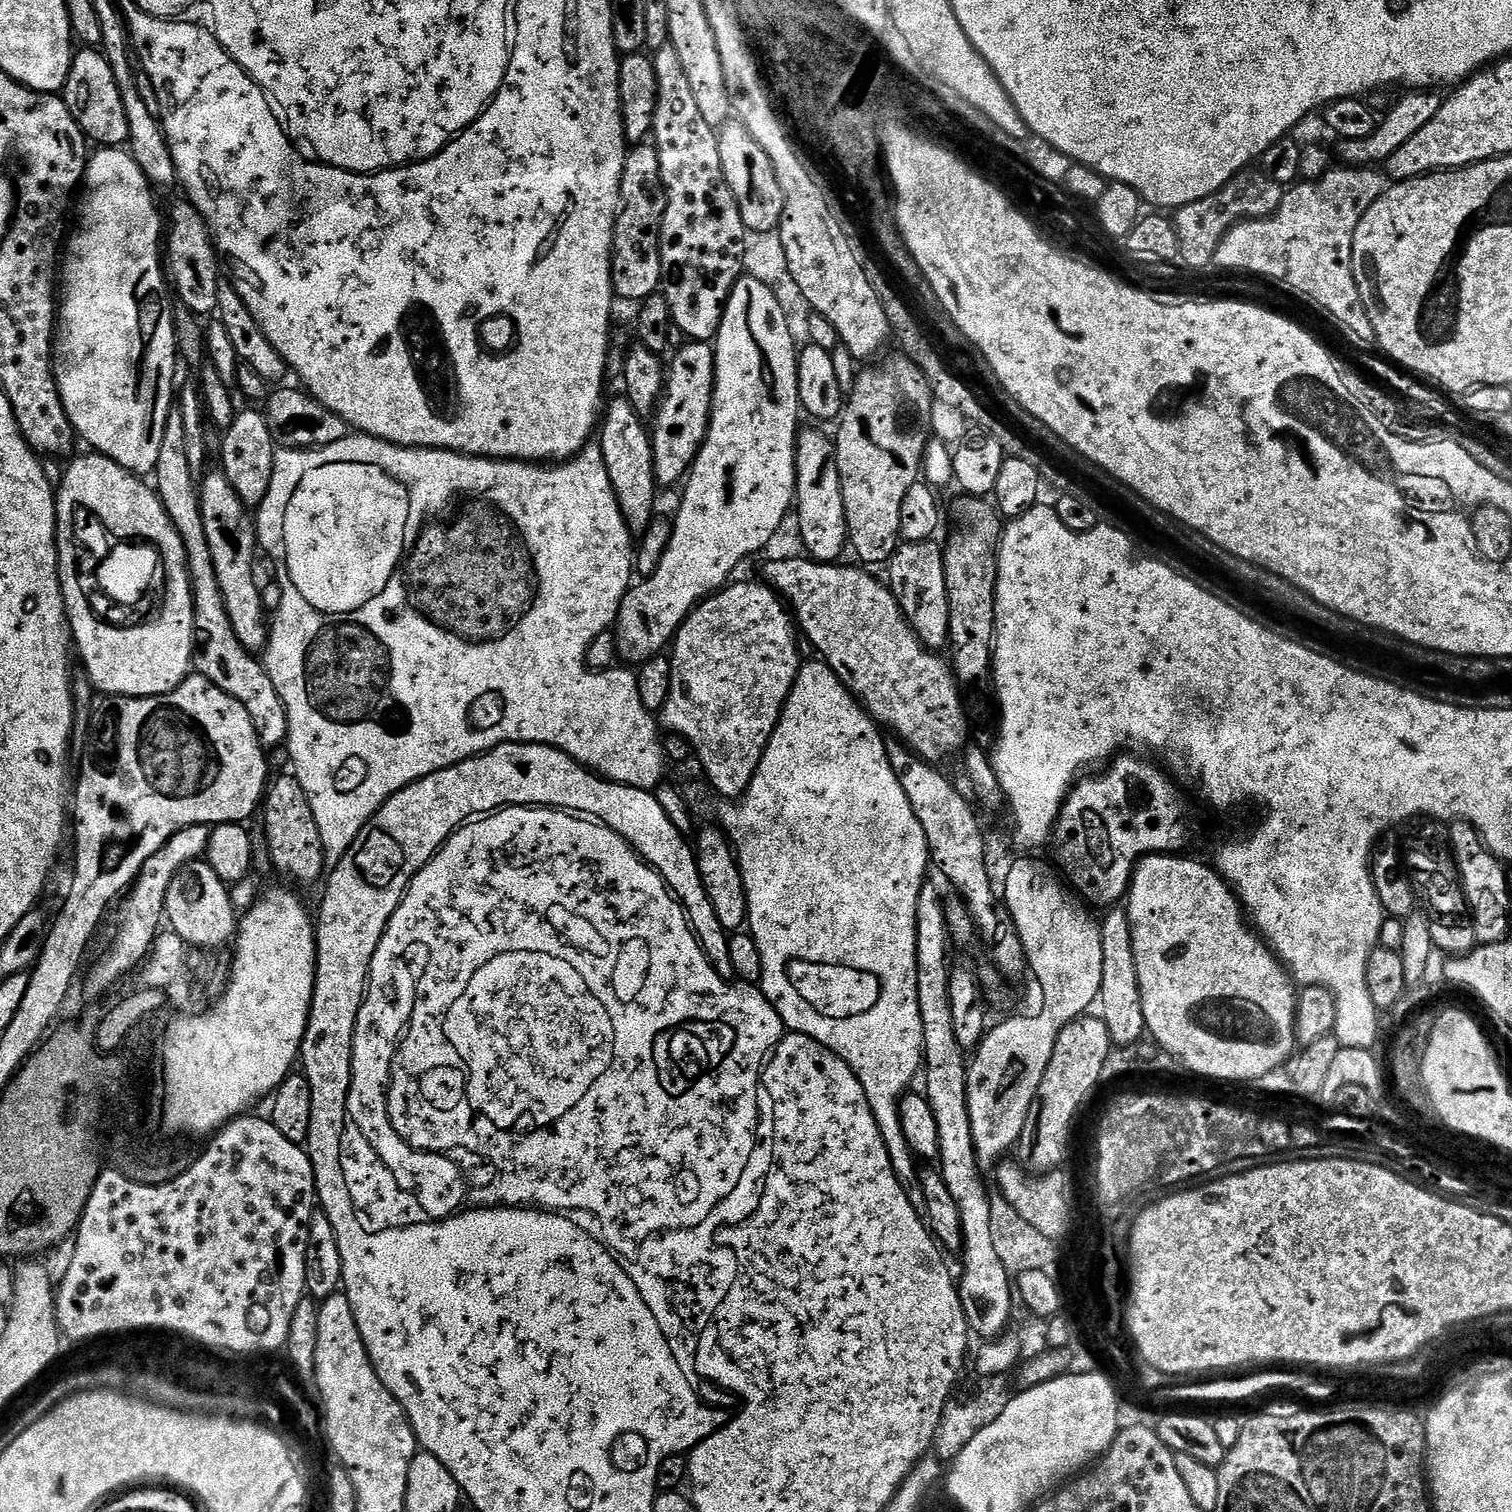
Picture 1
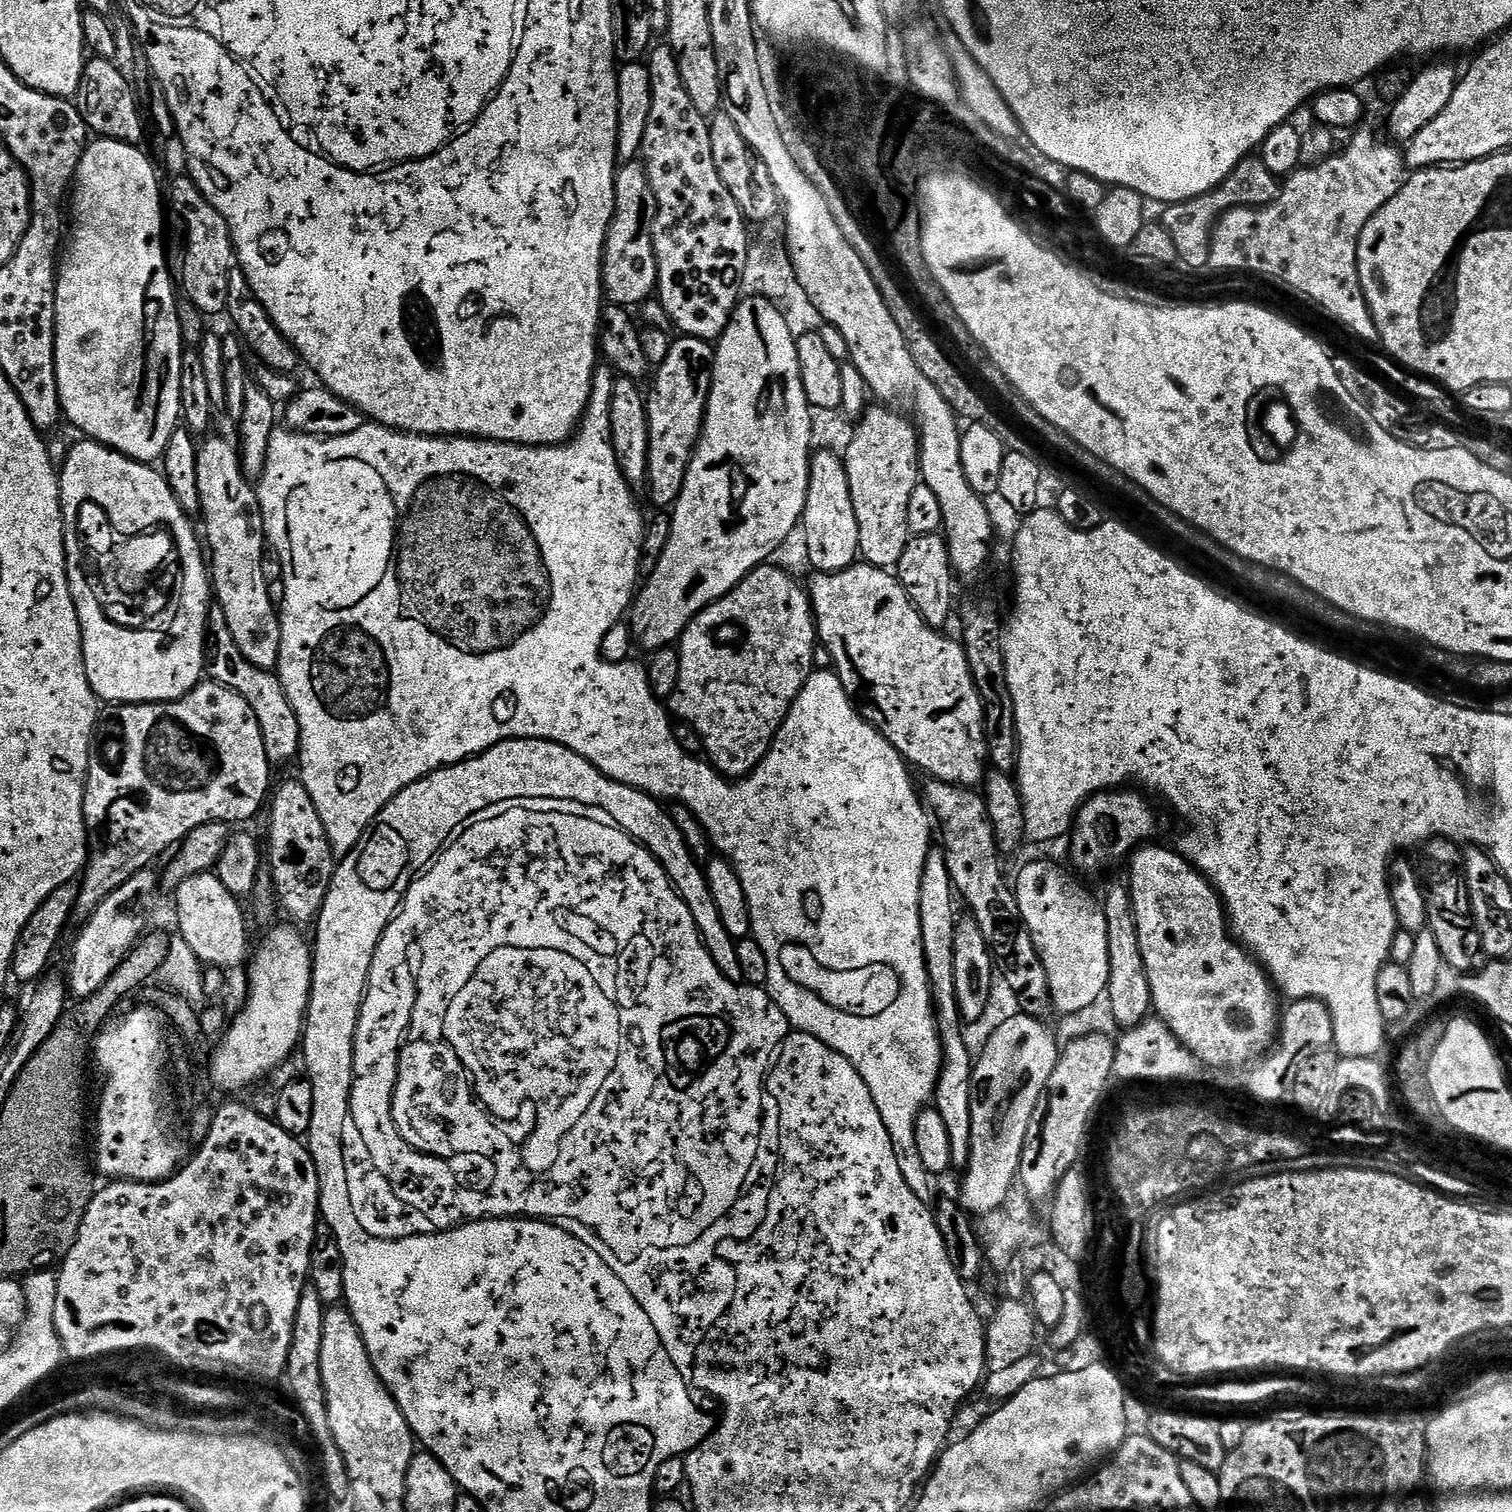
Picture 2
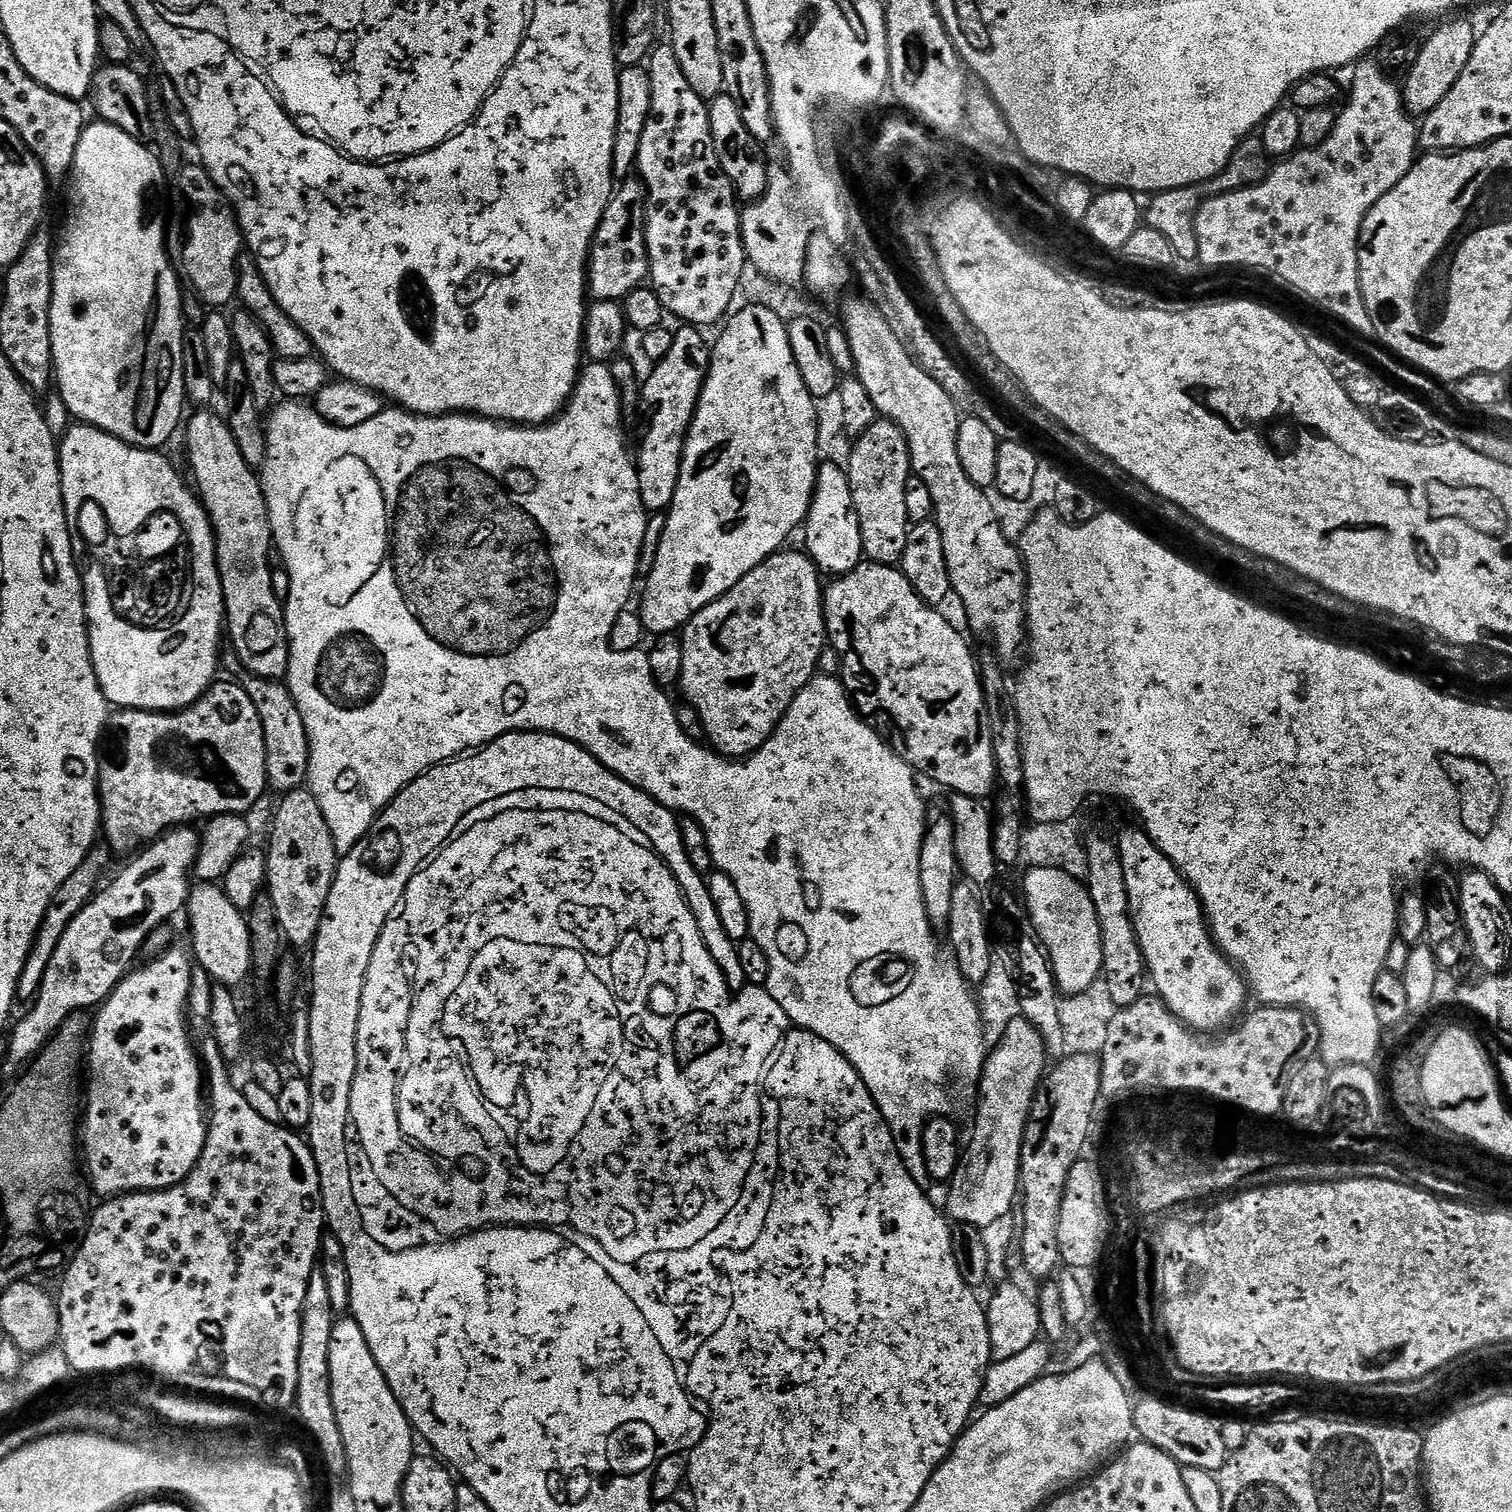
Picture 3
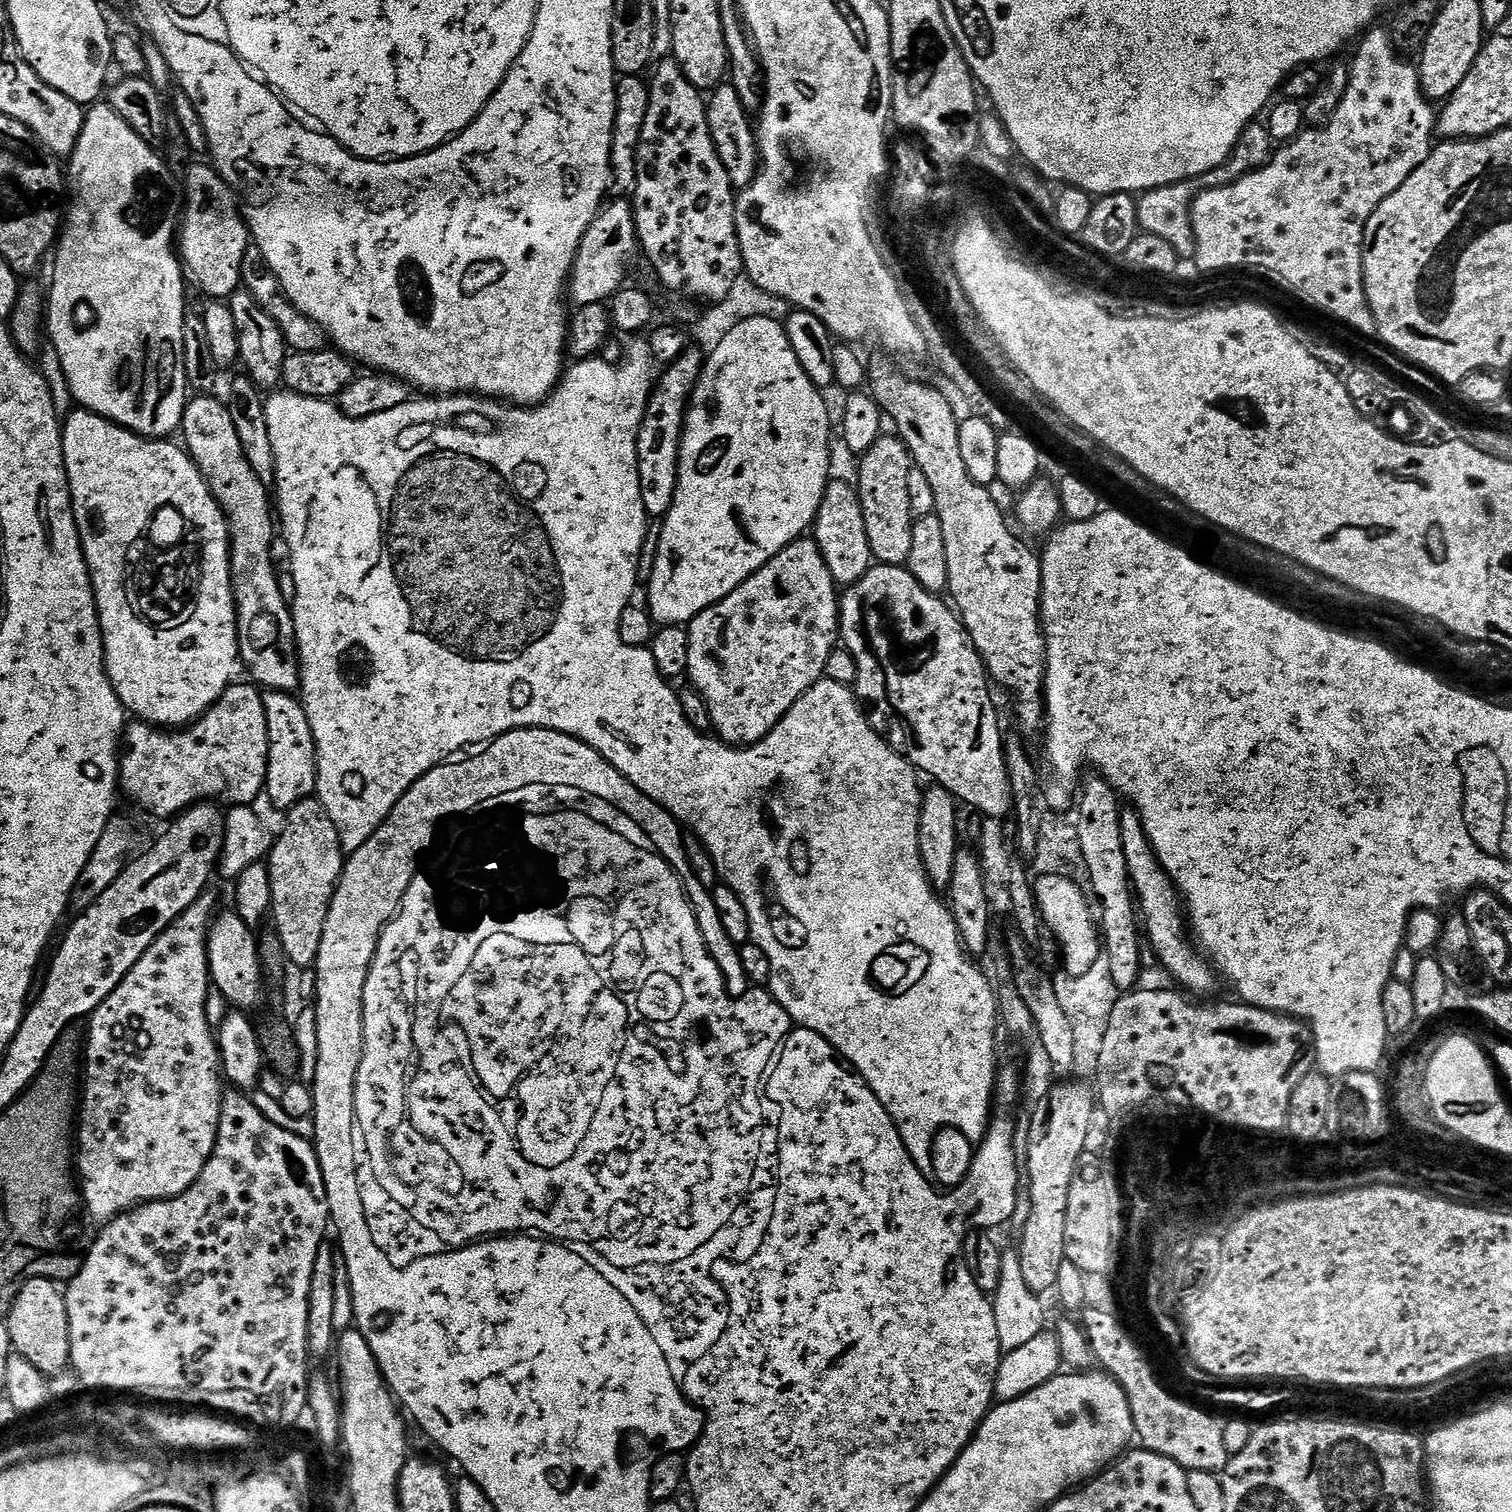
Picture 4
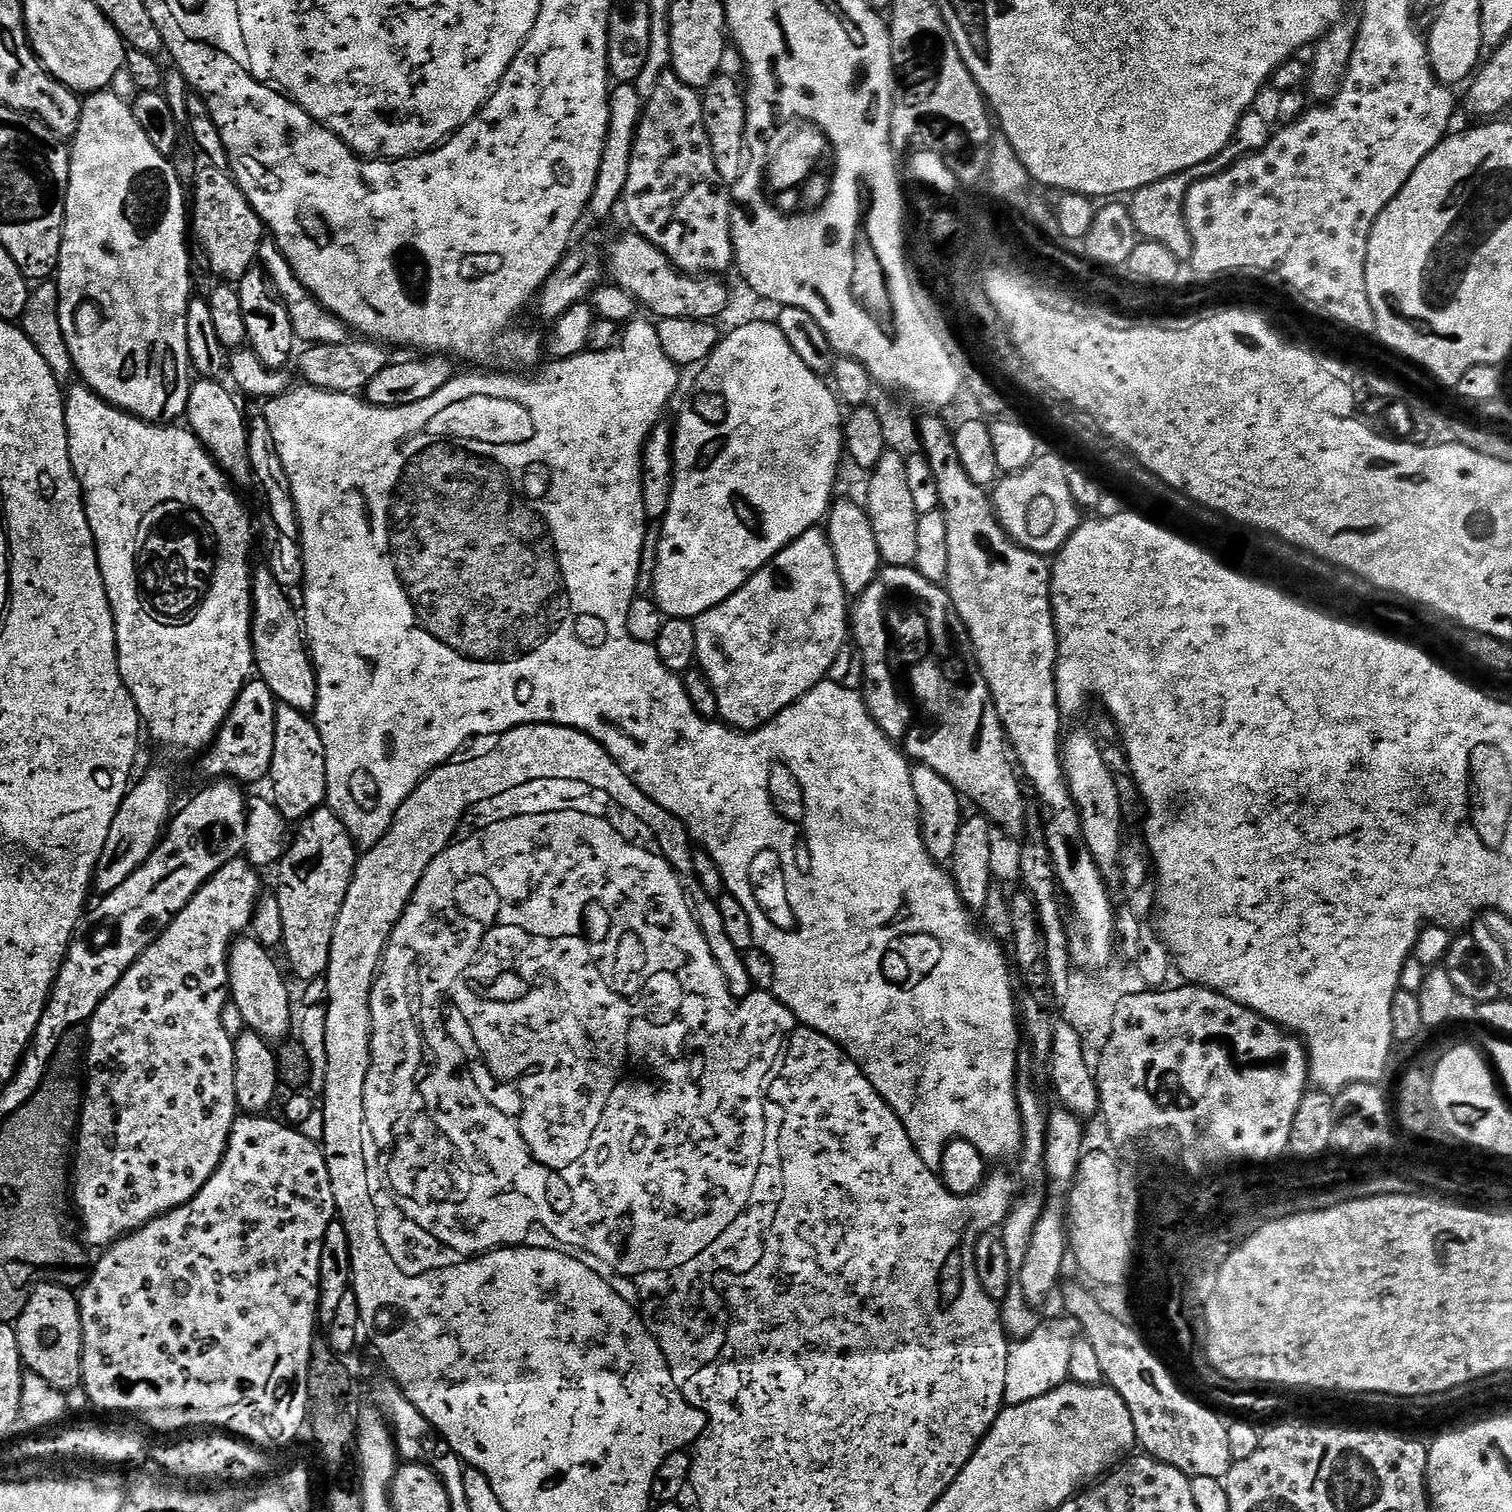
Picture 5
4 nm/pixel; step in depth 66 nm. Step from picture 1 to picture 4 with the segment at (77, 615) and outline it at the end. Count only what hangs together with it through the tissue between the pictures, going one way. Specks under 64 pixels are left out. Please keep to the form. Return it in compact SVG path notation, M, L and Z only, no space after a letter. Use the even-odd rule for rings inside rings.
M83 410L71 411L63 421L62 431L72 509L104 635L104 668L125 709L136 715L133 717L165 730L183 729L220 701L220 695L234 683L236 671L242 668L240 639L236 633L236 599L232 589L232 535L226 514L218 506L206 478L179 443L171 444L173 441L168 438L149 440L147 436L134 434L98 414ZM166 502L177 504L190 522L184 536L190 540L192 550L183 559L192 567L192 586L183 591L192 610L186 612L178 624L168 622L160 632L153 632L152 627L137 620L128 609L122 583L126 563L124 554L150 513Z

